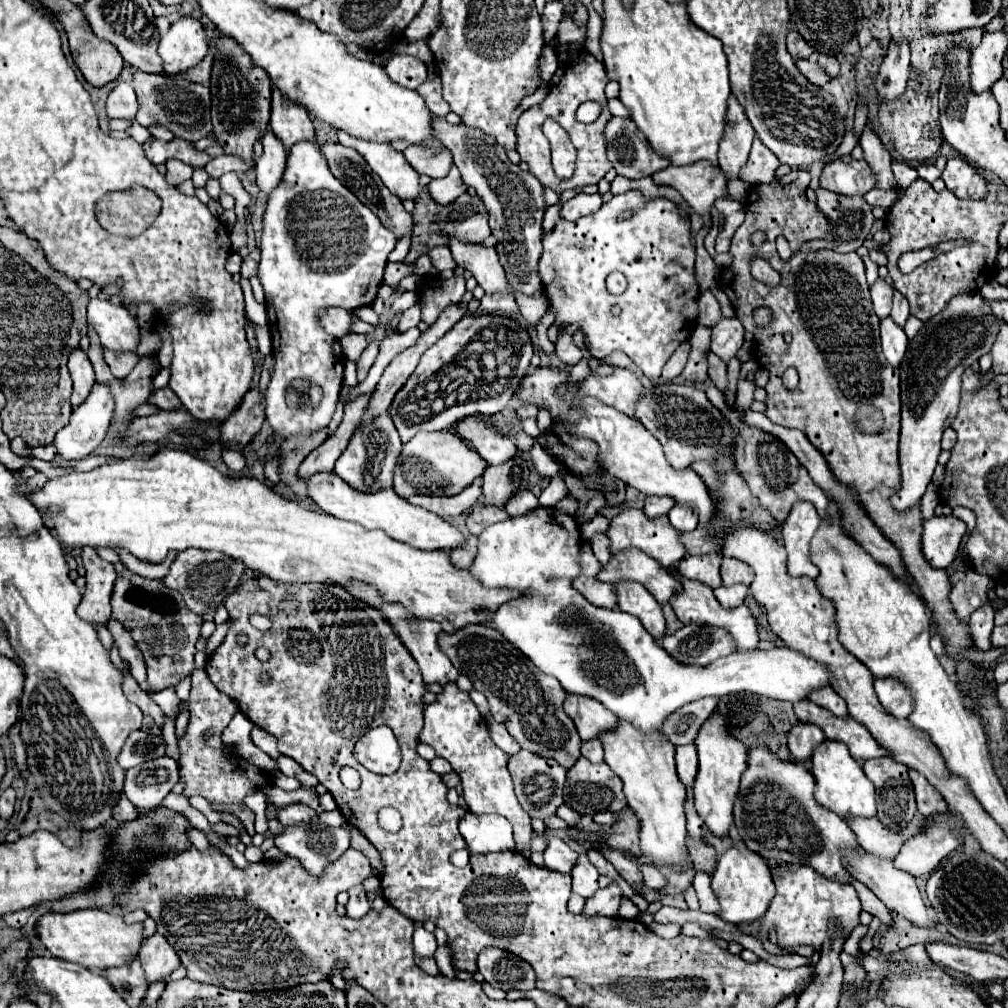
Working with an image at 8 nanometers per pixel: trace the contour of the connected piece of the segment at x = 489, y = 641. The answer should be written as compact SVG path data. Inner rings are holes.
M468 625L454 633L440 631L438 647L454 663L454 667L472 681L474 689L486 695L492 717L508 729L522 749L540 757L552 757L566 771L574 767L574 763L582 757L582 741L574 721L564 711L566 691L558 679L542 673L530 659L526 659L514 645L506 643L506 639L488 625Z

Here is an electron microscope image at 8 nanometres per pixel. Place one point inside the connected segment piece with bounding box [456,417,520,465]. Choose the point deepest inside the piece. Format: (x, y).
(494, 448)

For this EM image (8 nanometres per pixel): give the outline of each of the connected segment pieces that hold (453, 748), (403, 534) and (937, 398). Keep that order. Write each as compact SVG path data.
M456 685L444 687L442 695L438 695L438 701L424 707L424 729L420 733L420 741L432 745L438 757L450 761L454 771L460 775L462 797L468 805L468 811L474 815L482 815L482 813L504 815L514 827L516 851L522 853L526 859L530 859L532 851L528 845L532 839L532 827L530 827L530 817L526 815L526 811L522 811L514 795L512 779L506 767L510 755L494 745L486 721L482 719L480 711L472 703L470 695L460 691Z
M318 473L310 479L306 479L308 485L308 493L310 499L328 515L334 515L338 519L344 521L352 521L362 525L364 529L372 531L372 529L380 529L384 531L388 537L402 541L410 547L416 549L424 549L424 551L454 551L458 547L466 545L466 537L448 521L444 521L442 517L422 509L422 507L414 507L412 503L408 503L406 499L398 497L394 493L394 489L386 489L386 491L378 491L376 495L364 495L360 491L354 491L352 487L348 487L346 483L342 483L342 479L338 479L334 473Z
M966 293L958 295L950 301L950 307L946 311L938 313L934 319L926 321L922 331L908 343L906 357L900 365L900 389L902 389L902 429L900 429L900 487L890 497L892 507L898 513L904 513L920 503L928 483L932 481L934 467L938 463L940 455L940 439L946 427L952 425L956 413L958 413L958 401L960 401L960 377L964 369L970 367L972 361L978 361L982 355L986 355L994 343L994 335L998 333L998 319L994 315L980 313L982 295L980 293Z

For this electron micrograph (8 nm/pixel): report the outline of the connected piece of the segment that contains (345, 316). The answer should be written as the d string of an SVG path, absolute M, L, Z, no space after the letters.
M332 307L330 311L322 313L322 327L336 339L350 335L350 325L352 325L352 311Z

